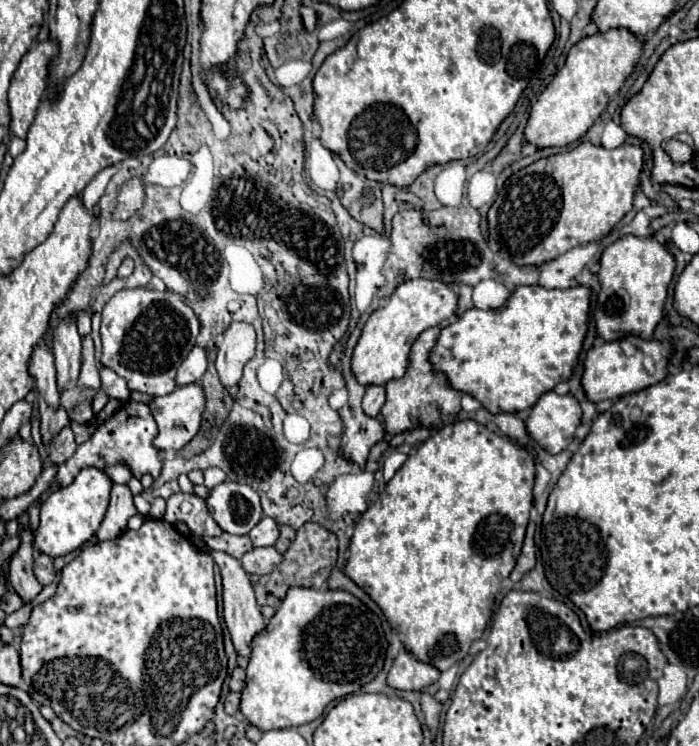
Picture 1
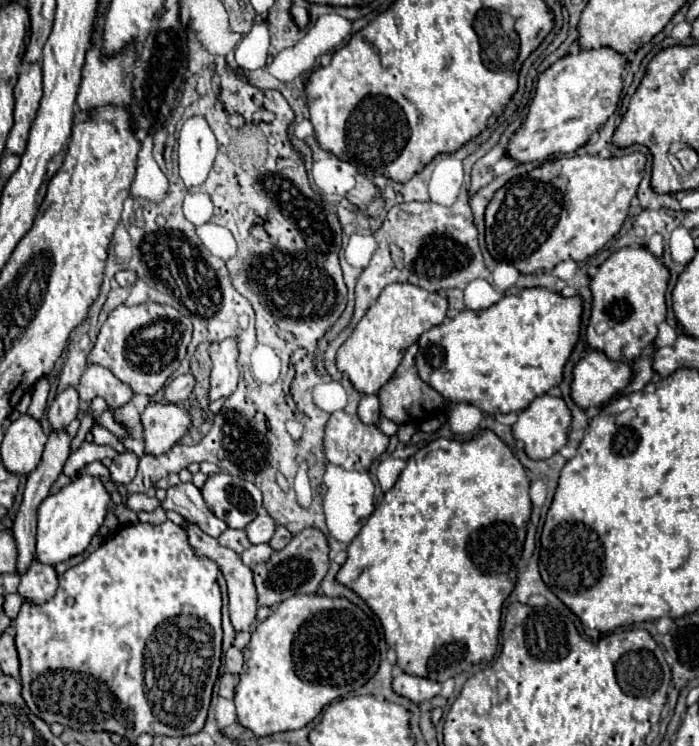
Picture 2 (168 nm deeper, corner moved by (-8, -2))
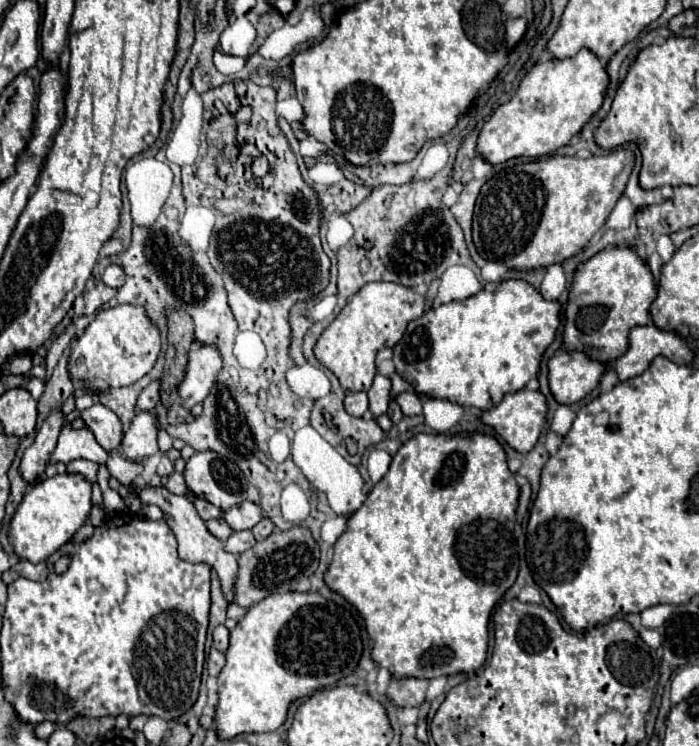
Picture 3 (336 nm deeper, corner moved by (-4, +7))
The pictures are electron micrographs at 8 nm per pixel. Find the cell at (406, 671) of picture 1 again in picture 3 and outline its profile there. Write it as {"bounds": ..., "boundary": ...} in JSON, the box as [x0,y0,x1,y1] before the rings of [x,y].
{"bounds":[388,678,428,706],"boundary":[[[392,678],[388,696],[396,706],[420,706],[426,698],[428,680],[422,678]]]}

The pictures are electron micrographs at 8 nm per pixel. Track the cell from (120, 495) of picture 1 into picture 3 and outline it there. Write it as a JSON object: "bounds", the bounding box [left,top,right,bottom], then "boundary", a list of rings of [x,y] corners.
{"bounds":[82,402,122,452],"boundary":[[[94,402],[88,410],[82,412],[82,418],[86,422],[86,428],[90,428],[98,440],[98,444],[110,452],[110,450],[118,450],[120,442],[122,442],[122,422],[120,418],[106,408],[100,402]]]}

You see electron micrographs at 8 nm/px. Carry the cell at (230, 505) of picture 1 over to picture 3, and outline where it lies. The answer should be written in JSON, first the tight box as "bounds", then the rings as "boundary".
{"bounds":[184,450,248,512],"boundary":[[[210,450],[208,452],[196,452],[186,462],[184,478],[186,478],[188,488],[196,496],[212,502],[214,506],[218,506],[224,512],[228,512],[232,506],[238,506],[240,502],[246,500],[246,486],[248,486],[248,482],[246,482],[244,474],[242,474],[242,470],[232,460],[228,460],[226,456],[222,456],[218,452],[210,452]]]}

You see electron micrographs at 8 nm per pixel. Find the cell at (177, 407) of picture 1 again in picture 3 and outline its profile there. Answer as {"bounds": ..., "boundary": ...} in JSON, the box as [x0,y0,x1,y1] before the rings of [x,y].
{"bounds":[122,410,158,460],"boundary":[[[154,410],[136,412],[130,430],[124,434],[122,452],[130,460],[142,460],[158,452],[156,446],[158,436],[158,414]]]}

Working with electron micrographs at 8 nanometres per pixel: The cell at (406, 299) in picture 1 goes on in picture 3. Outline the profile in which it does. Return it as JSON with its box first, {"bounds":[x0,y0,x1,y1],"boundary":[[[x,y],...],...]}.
{"bounds":[314,282,426,392],"boundary":[[[370,282],[348,300],[338,318],[322,332],[314,354],[328,370],[336,374],[346,392],[368,390],[376,376],[376,352],[394,346],[404,336],[408,322],[420,318],[424,312],[426,298],[412,288],[396,282]]]}

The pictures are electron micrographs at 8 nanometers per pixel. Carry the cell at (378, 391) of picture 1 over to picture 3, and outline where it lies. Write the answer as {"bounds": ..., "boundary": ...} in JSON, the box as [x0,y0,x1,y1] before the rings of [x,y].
{"bounds":[344,392,368,416],"boundary":[[[350,392],[344,400],[344,408],[348,414],[352,416],[364,416],[364,412],[368,410],[368,394],[366,392]]]}

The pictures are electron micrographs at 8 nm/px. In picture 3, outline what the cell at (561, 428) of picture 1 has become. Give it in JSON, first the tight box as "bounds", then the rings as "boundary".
{"bounds":[482,388,548,454],"boundary":[[[524,388],[524,390],[518,390],[518,392],[514,392],[514,394],[506,394],[504,400],[502,400],[498,406],[494,406],[494,408],[488,410],[488,412],[484,412],[482,422],[484,422],[484,424],[490,424],[492,428],[496,428],[498,434],[500,434],[516,452],[526,454],[526,452],[530,452],[530,450],[536,446],[540,434],[544,432],[546,412],[548,412],[546,396],[544,396],[542,392],[538,392],[538,390],[532,392],[532,390],[526,390],[526,388]]]}

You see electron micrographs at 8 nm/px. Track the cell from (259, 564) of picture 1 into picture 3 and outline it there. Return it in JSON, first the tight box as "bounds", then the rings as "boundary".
{"bounds":[226,530,256,554],"boundary":[[[242,530],[242,532],[234,532],[228,540],[226,540],[226,552],[232,554],[242,554],[244,550],[252,548],[256,544],[256,540],[252,538],[250,530]]]}

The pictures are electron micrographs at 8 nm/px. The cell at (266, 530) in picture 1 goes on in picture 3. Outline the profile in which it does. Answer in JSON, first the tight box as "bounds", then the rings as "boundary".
{"bounds":[224,500,262,530],"boundary":[[[244,500],[242,504],[234,506],[230,512],[224,514],[224,520],[230,524],[232,530],[252,530],[262,520],[262,510],[258,504]]]}

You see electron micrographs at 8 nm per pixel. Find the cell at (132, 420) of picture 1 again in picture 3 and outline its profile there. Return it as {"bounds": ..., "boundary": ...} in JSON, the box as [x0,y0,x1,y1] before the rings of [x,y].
{"bounds":[50,424,100,464],"boundary":[[[66,424],[60,432],[58,446],[52,452],[50,462],[52,464],[56,464],[56,462],[68,464],[68,462],[78,460],[78,458],[92,460],[92,462],[100,464],[100,444],[96,442],[94,434],[88,428],[76,430],[70,424]]]}

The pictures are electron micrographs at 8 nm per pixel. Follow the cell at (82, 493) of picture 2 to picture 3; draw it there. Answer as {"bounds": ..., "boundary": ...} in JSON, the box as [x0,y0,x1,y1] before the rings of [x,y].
{"bounds":[10,474,92,562],"boundary":[[[56,474],[34,484],[26,494],[10,524],[10,540],[20,558],[30,562],[44,562],[60,546],[70,542],[84,526],[92,510],[92,484],[82,474]]]}

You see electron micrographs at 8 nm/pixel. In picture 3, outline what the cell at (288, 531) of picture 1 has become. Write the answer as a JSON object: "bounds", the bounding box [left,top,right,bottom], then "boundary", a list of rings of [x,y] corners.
{"bounds":[252,518,274,540],"boundary":[[[262,518],[254,528],[252,528],[252,532],[254,532],[254,536],[256,536],[256,540],[264,540],[264,538],[268,538],[272,532],[274,532],[274,522],[270,520],[270,518]]]}

